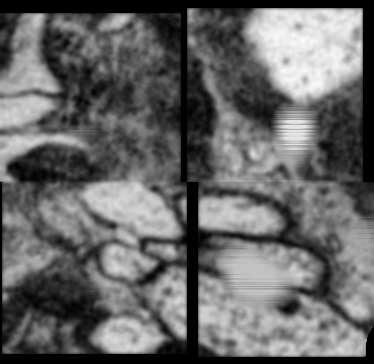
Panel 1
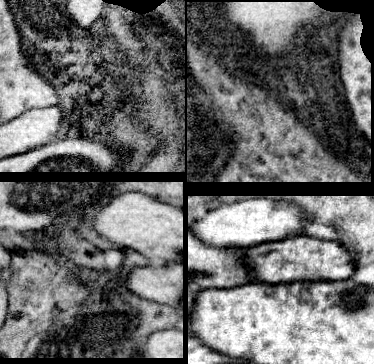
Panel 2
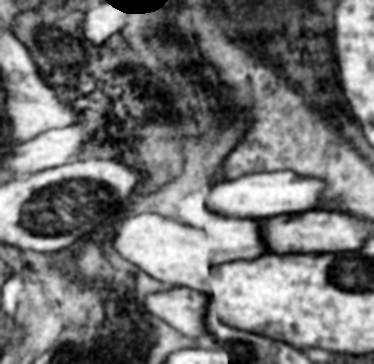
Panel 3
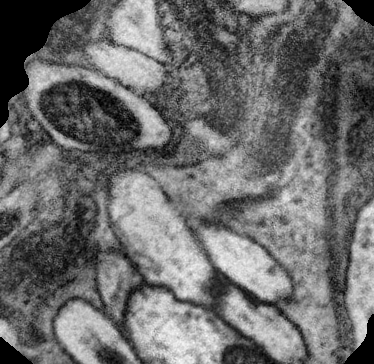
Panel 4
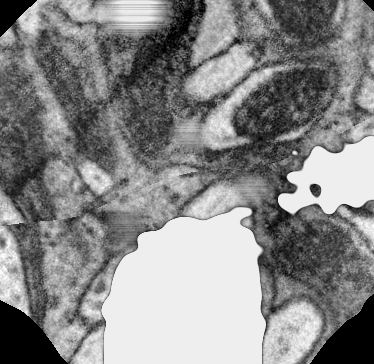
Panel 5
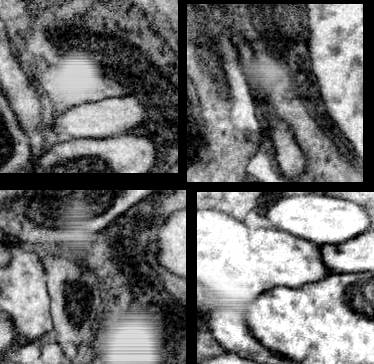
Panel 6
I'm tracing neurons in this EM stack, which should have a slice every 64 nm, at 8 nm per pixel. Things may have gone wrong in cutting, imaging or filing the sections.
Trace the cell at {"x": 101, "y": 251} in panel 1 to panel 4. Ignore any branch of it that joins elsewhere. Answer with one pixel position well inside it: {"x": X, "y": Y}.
{"x": 117, "y": 279}

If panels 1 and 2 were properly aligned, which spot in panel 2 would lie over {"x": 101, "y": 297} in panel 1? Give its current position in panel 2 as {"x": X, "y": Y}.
{"x": 132, "y": 319}

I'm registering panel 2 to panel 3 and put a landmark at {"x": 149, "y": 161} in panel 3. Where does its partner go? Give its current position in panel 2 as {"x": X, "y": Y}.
{"x": 145, "y": 138}

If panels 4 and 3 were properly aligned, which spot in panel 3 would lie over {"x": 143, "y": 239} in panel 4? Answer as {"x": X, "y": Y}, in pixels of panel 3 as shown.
{"x": 192, "y": 267}

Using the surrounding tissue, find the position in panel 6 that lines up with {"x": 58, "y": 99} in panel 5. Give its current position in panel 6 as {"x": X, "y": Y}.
{"x": 212, "y": 31}

